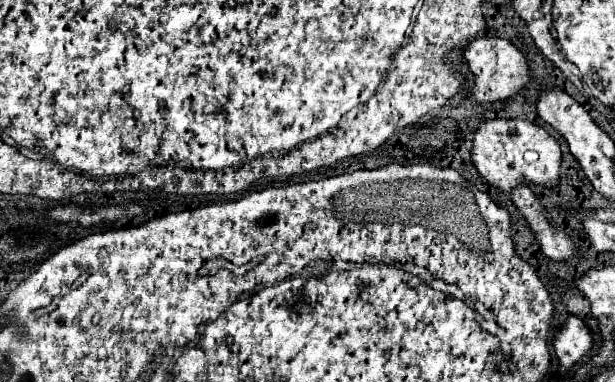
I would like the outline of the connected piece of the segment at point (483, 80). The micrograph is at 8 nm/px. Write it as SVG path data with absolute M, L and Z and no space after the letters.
M475 38L467 46L463 56L469 62L469 68L475 76L475 88L471 92L471 100L475 100L475 102L507 100L511 96L519 94L533 80L525 54L513 42L509 42L505 38Z

